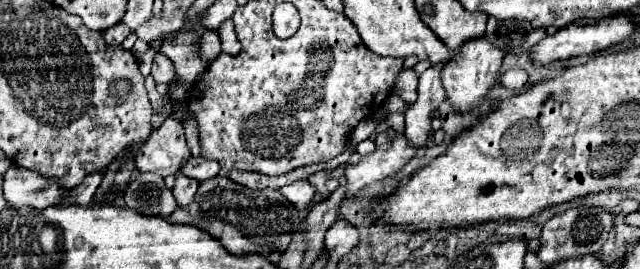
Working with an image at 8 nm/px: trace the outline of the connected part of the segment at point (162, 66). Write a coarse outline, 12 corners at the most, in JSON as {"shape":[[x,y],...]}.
{"shape":[[155,54],[151,76],[157,84],[175,78],[173,62],[165,54]]}

